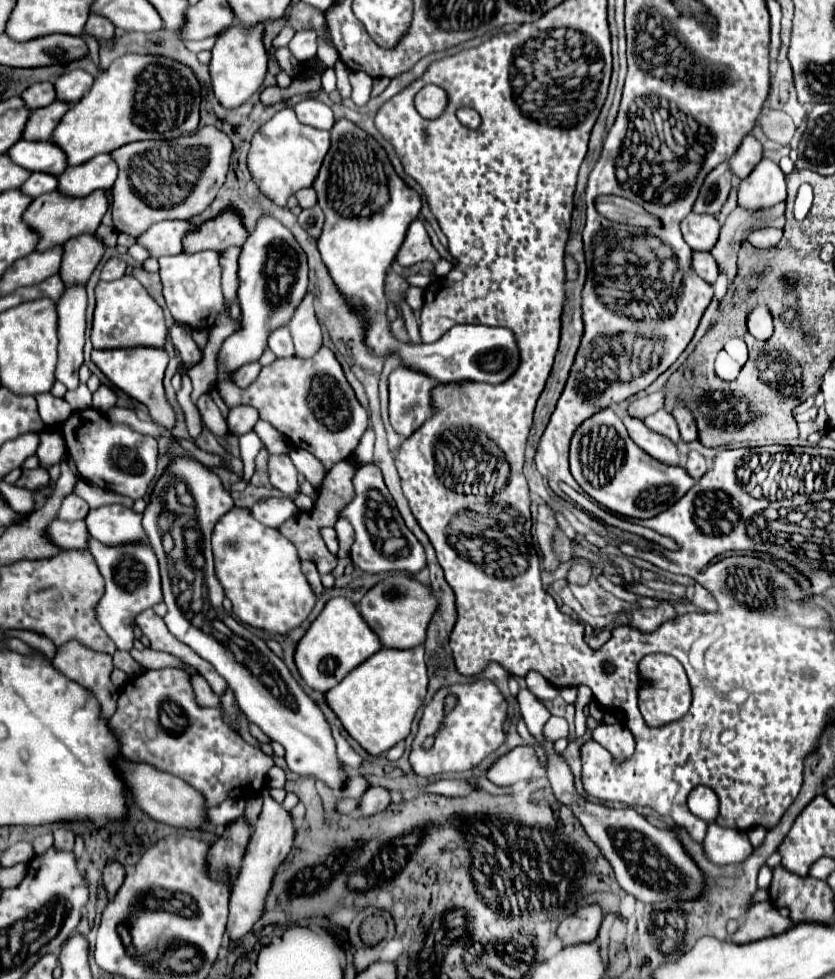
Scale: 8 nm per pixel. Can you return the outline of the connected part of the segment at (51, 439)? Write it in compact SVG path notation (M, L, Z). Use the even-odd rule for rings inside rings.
M49 427L41 433L41 443L37 449L37 455L41 459L41 467L49 467L53 463L61 463L61 459L65 457L67 449L65 449L65 441L61 437L61 433L55 427Z

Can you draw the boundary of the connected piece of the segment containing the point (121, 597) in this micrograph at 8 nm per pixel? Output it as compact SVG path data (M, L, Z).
M89 537L87 543L101 575L105 577L105 595L97 603L97 619L105 629L105 633L115 641L117 649L131 651L135 641L133 635L135 617L147 609L153 609L157 603L163 601L157 557L149 543L125 543L111 547L93 537Z

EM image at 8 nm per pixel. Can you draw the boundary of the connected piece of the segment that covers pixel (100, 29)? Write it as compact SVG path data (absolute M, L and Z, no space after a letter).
M89 15L87 23L85 23L85 33L93 35L99 41L109 41L113 39L113 23L109 23L109 19L101 17L101 15Z

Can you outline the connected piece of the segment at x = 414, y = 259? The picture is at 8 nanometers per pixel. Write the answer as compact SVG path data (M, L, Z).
M417 219L407 229L405 241L403 241L403 245L399 247L399 253L397 253L397 263L407 267L407 265L421 263L421 261L431 261L435 265L437 277L445 277L453 269L453 265L449 261L441 259L437 249L433 249L423 223Z

